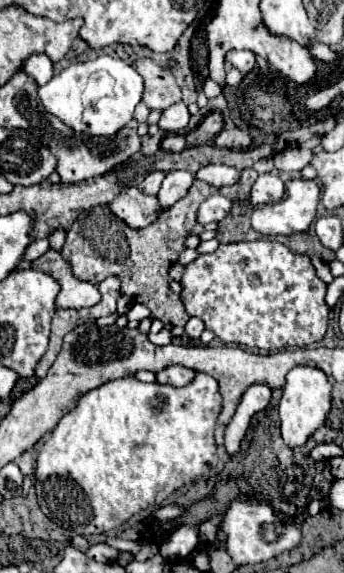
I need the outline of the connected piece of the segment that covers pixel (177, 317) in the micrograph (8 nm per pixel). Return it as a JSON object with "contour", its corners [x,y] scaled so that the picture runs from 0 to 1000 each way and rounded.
{"contour":[[[570,312],[547,333],[547,344],[512,351],[477,368],[477,379],[419,400],[378,400],[314,361],[285,361],[279,368],[256,365],[233,372],[198,400],[192,424],[180,431],[186,452],[209,462],[221,483],[244,490],[291,494],[314,480],[343,480],[355,487],[349,508],[378,515],[390,529],[419,529],[442,543],[442,557],[465,557],[483,567],[535,571],[552,550],[541,546],[523,515],[494,504],[494,466],[517,455],[529,435],[541,435],[535,421],[570,393],[581,354],[622,333],[628,326]]]}

